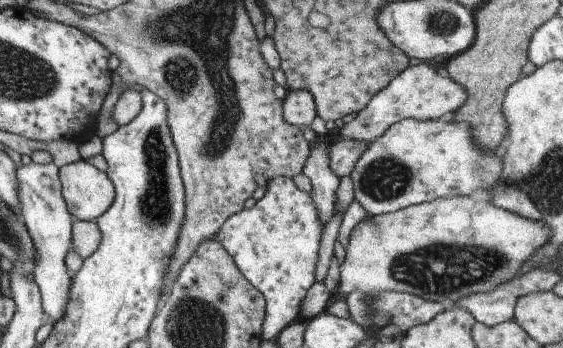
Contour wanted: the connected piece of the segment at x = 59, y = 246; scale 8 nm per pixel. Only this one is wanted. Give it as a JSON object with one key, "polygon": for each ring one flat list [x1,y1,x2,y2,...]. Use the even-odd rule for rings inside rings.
{"polygon":[[32,161,19,168,17,175,20,181,21,204,24,205,22,218,37,248,37,260,34,260,31,272,42,292,47,322,60,323,68,315,72,292,73,272,68,267,67,256,73,250,75,217,68,209,60,168,54,162,41,165]]}

